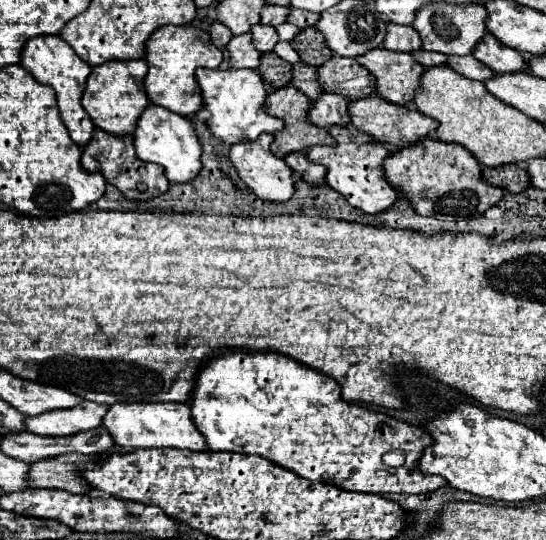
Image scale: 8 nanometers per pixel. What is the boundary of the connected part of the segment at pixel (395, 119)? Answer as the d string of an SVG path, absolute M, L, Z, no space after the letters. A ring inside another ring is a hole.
M379 94L351 100L349 110L351 110L351 124L359 132L365 132L373 140L385 144L389 150L409 146L409 144L417 142L419 138L425 138L425 136L433 134L435 132L435 126L437 126L437 122L433 118L427 118L419 110L409 108L409 106L399 106L399 104L393 104L393 102L387 102Z

